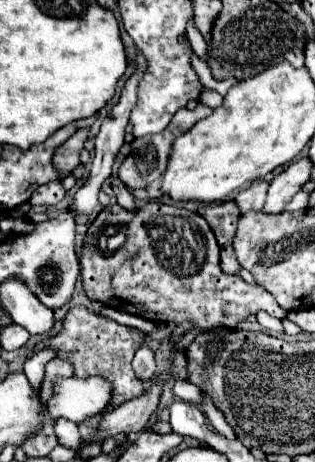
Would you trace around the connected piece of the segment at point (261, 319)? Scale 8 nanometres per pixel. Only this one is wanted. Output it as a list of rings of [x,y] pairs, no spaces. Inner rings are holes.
[[[257,312],[255,316],[257,316],[257,322],[259,322],[259,324],[261,324],[265,330],[269,330],[269,332],[283,332],[281,320],[271,318],[267,312]]]

